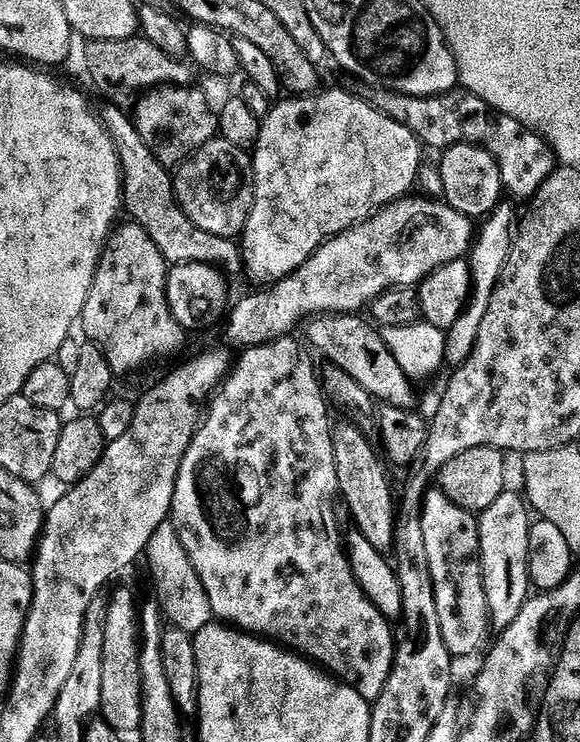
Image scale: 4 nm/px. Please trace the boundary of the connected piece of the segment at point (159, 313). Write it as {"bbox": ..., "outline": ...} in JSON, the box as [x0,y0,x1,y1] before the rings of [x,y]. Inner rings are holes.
{"bbox":[79,222,186,373],"outline":[[[135,222],[121,223],[113,231],[108,247],[100,258],[100,265],[92,283],[90,294],[86,298],[84,313],[79,323],[84,324],[84,332],[91,343],[96,344],[108,356],[113,373],[136,372],[147,360],[156,360],[159,356],[168,356],[184,344],[186,329],[176,321],[168,305],[168,273],[170,265],[162,258],[162,250],[150,242],[150,234],[142,230]]]}

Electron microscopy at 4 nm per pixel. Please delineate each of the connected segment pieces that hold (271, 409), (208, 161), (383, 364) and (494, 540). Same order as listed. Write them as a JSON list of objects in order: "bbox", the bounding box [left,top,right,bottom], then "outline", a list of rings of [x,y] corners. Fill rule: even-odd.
[{"bbox":[170,338,397,702],"outline":[[[285,338],[265,342],[256,347],[249,347],[245,356],[235,361],[234,367],[227,374],[227,379],[217,388],[207,405],[208,413],[203,413],[199,428],[181,460],[177,474],[176,489],[172,499],[172,514],[170,521],[175,526],[181,538],[190,562],[196,567],[202,586],[209,598],[212,615],[217,621],[229,626],[235,626],[239,631],[267,638],[285,649],[291,650],[309,661],[315,662],[321,669],[327,670],[333,677],[343,683],[352,685],[362,694],[362,698],[375,702],[382,694],[386,682],[390,678],[392,663],[396,657],[397,641],[392,640],[393,625],[383,616],[363,593],[355,580],[354,570],[349,553],[344,552],[340,544],[332,541],[328,533],[328,524],[324,521],[324,507],[333,499],[337,499],[340,487],[338,474],[334,466],[334,446],[332,445],[333,425],[328,425],[326,417],[320,413],[320,407],[325,406],[326,397],[321,384],[322,376],[312,365],[312,360],[300,349],[296,338]]]},{"bbox":[174,138,252,238],"outline":[[[217,138],[180,165],[174,176],[176,199],[182,210],[202,230],[215,236],[236,238],[243,233],[252,209],[252,170],[250,160],[228,140]]]},{"bbox":[306,314,411,409],"outline":[[[329,314],[309,319],[306,324],[308,340],[325,356],[329,365],[349,375],[373,401],[381,400],[381,405],[390,408],[411,409],[410,377],[395,361],[381,333],[372,329],[362,317],[360,314]]]},{"bbox":[479,490,532,626],"outline":[[[506,490],[493,506],[479,513],[479,559],[486,595],[491,603],[500,607],[498,618],[507,626],[518,616],[528,599],[532,587],[529,578],[529,530],[532,516],[527,501],[518,493]]]}]

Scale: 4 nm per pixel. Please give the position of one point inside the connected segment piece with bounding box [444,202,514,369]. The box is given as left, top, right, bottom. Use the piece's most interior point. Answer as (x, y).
(489, 256)

